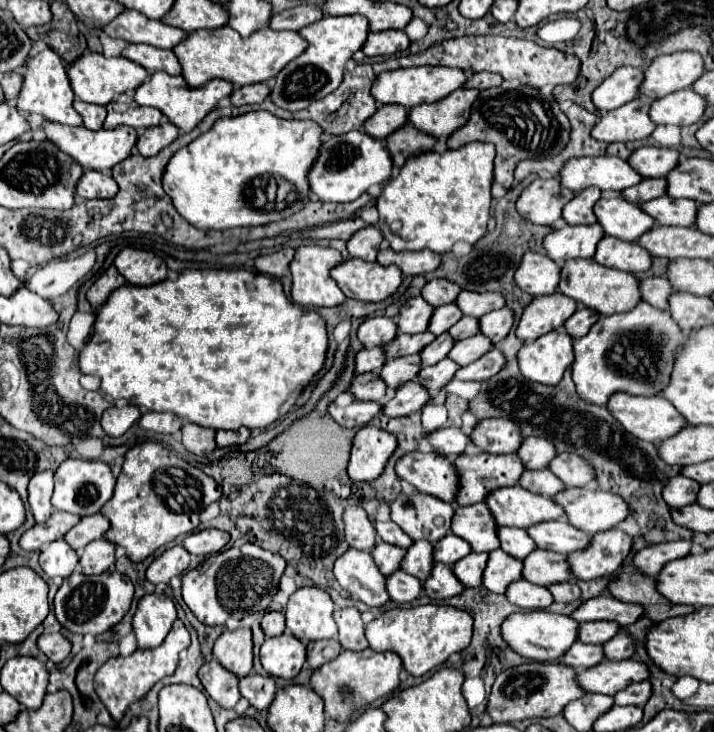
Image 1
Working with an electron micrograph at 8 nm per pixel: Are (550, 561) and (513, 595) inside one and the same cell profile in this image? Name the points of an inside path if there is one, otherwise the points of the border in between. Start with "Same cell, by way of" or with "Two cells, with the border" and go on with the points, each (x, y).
Two cells, with the border (523, 579), (528, 580), (529, 582), (532, 582), (533, 584), (539, 586), (548, 587)

